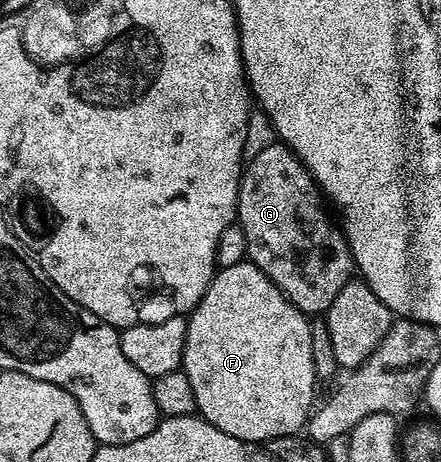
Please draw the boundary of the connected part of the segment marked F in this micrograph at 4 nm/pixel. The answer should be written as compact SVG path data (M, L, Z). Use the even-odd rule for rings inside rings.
M249 260L240 264L232 264L232 268L219 269L208 284L200 304L196 304L196 308L191 310L186 318L186 339L184 340L184 352L182 353L182 364L180 367L192 386L197 413L201 418L208 420L208 424L220 428L220 432L228 432L228 436L236 436L236 440L240 440L243 444L251 444L250 442L265 444L276 436L298 434L305 427L306 420L310 417L312 407L315 405L314 386L316 387L316 379L314 376L314 365L312 364L312 332L310 331L310 323L311 319L299 312L286 299L284 292L280 292L280 288L276 288L276 284L272 284L272 280L268 280L268 276L264 276L264 272L260 272L260 268L256 268Z

